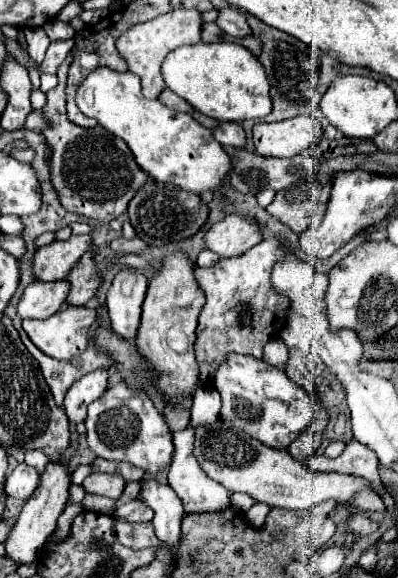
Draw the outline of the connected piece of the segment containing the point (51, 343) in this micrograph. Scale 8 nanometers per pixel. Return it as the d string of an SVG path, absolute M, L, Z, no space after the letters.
M68 305L64 309L60 309L58 313L50 315L48 319L26 319L22 321L22 327L24 331L28 333L30 341L40 349L44 351L46 355L54 357L54 359L70 359L70 357L76 357L80 355L86 345L88 345L88 339L90 339L90 331L92 327L96 325L96 319L98 319L98 313L96 309L92 307L74 307L74 305Z

